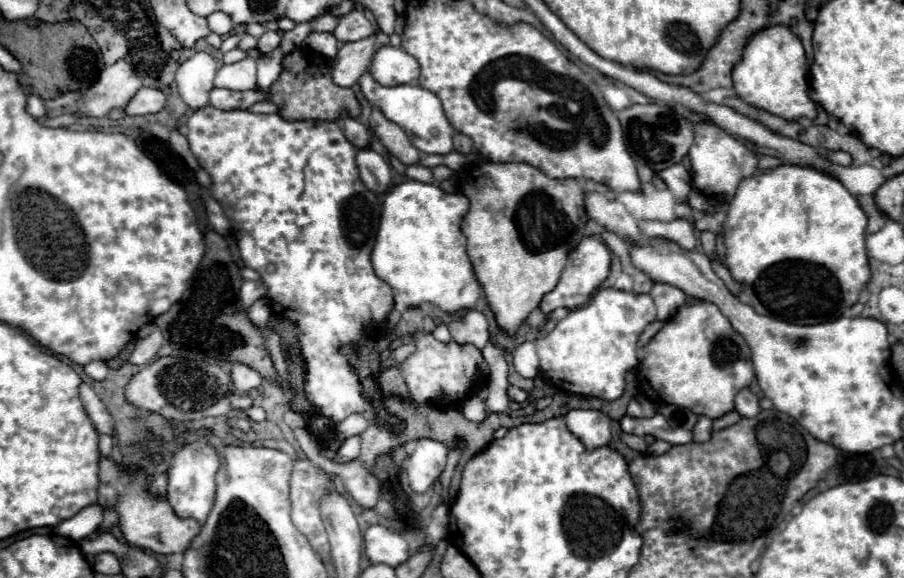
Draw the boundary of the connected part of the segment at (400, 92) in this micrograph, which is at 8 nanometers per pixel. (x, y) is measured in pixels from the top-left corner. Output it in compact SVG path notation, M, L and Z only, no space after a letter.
M365 72L361 76L359 86L361 86L361 92L365 94L365 98L369 102L377 104L379 110L391 122L395 122L397 126L401 126L407 132L411 144L417 150L421 150L425 154L447 154L447 152L453 150L453 134L455 134L455 130L453 130L451 122L447 120L447 116L443 112L441 100L433 92L421 88L419 84L401 84L401 86L391 86L391 88L381 86L379 82L373 80L373 76L369 72Z

